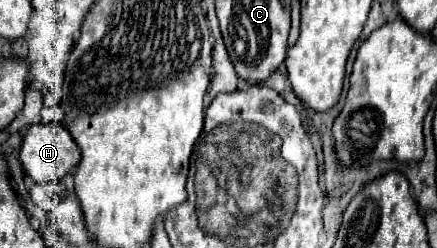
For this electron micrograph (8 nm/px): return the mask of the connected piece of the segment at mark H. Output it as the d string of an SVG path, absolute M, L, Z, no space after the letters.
M58 121L52 123L34 123L28 125L22 135L22 147L20 147L20 163L24 171L36 181L36 183L48 183L54 179L60 179L76 169L80 161L80 149L76 147L74 139L66 131L66 127Z

